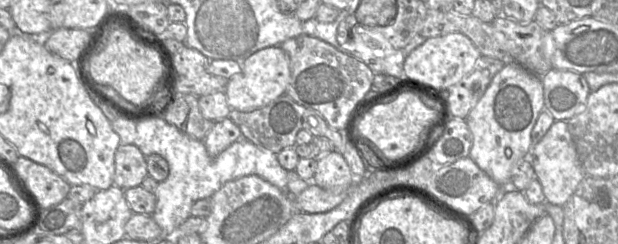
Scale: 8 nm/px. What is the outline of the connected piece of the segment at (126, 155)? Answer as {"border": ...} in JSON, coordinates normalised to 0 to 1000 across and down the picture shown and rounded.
{"border":[[[194,590],[186,623],[184,758],[197,775],[227,762],[239,717],[236,643],[217,590]]]}

